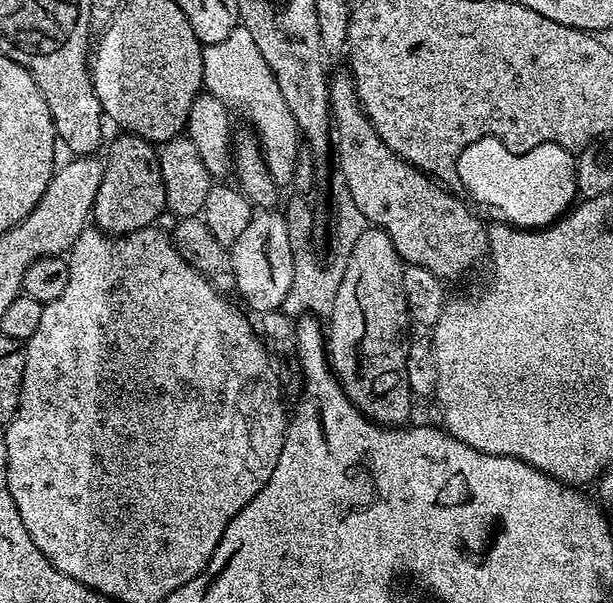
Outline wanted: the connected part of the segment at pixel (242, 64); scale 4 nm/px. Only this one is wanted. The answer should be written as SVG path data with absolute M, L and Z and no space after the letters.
M244 28L233 29L228 39L220 39L220 43L212 43L202 50L202 84L205 92L216 95L220 103L224 103L232 111L243 113L249 124L258 135L266 155L266 166L272 179L280 187L293 182L296 155L300 148L300 134L296 119L292 119L292 111L288 111L288 103L284 103L284 95L276 83L276 75L272 75L272 67L264 63L264 55L260 55L260 47L256 47L256 39Z

